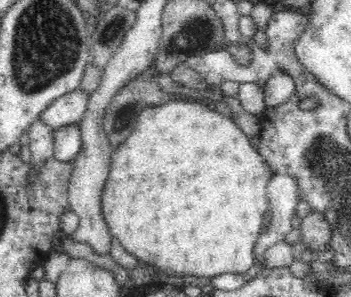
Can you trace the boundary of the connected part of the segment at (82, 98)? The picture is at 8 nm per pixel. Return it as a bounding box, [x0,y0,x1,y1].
[39,88,88,130]

